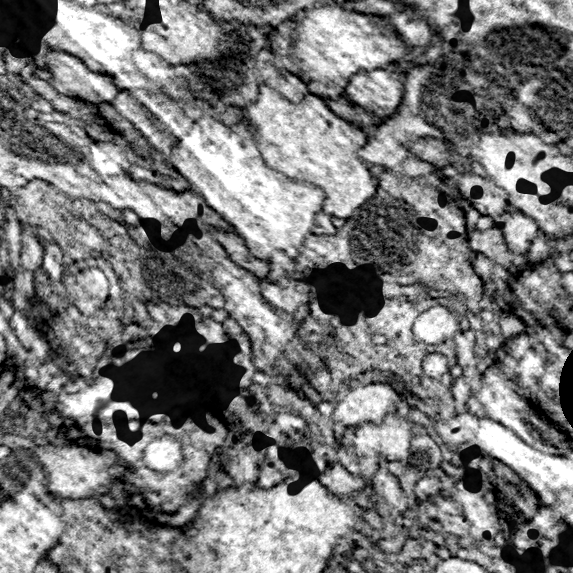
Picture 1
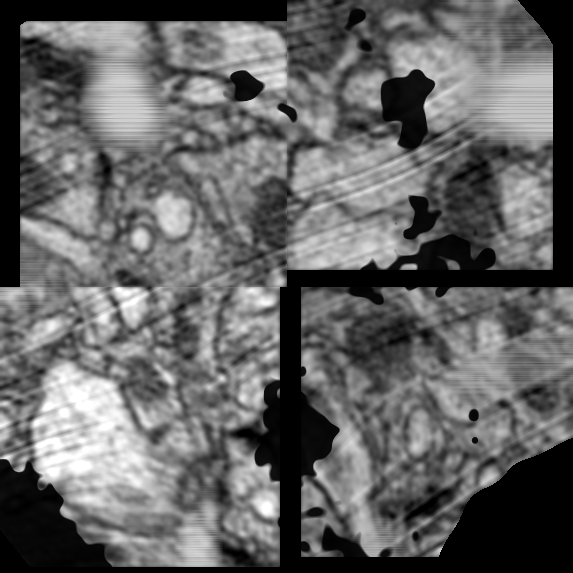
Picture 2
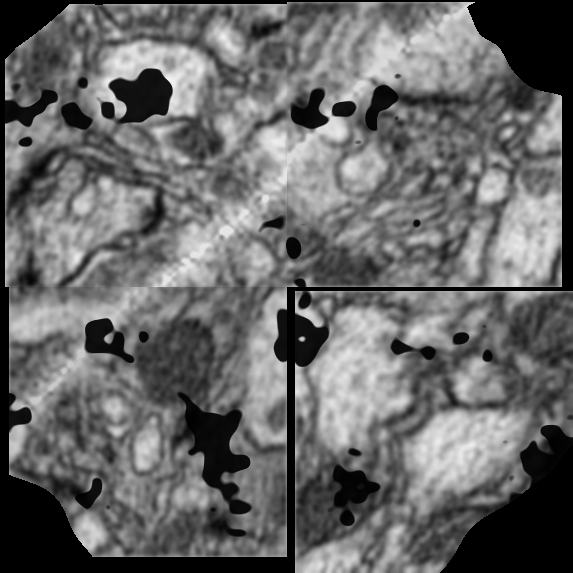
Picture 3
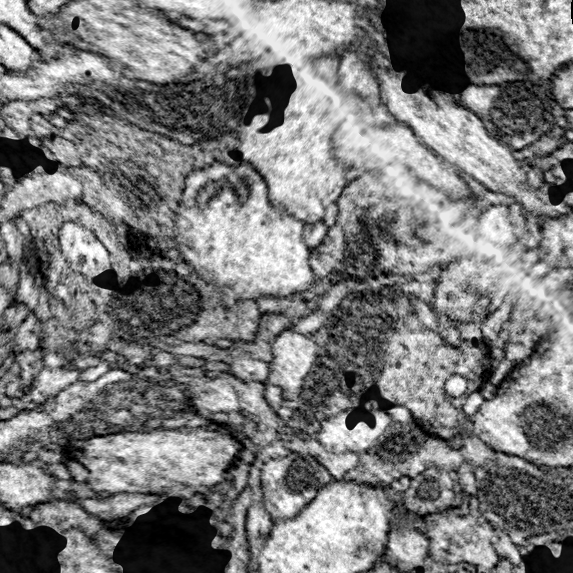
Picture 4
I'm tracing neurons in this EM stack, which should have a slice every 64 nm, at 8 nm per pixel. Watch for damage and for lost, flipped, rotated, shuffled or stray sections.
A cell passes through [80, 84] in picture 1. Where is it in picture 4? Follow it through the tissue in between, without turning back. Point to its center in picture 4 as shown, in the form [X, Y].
[7, 48]

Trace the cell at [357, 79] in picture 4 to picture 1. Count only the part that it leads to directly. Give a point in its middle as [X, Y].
[378, 92]

